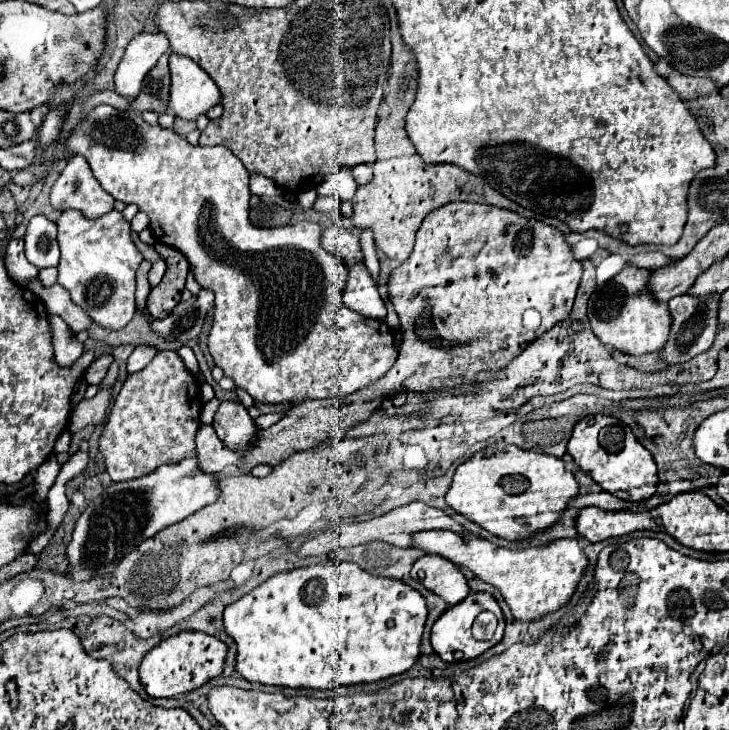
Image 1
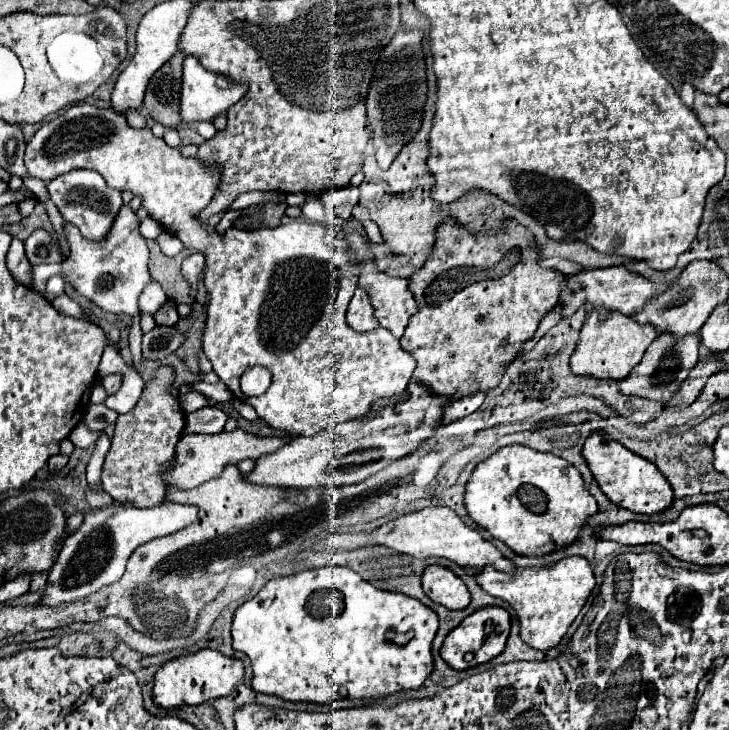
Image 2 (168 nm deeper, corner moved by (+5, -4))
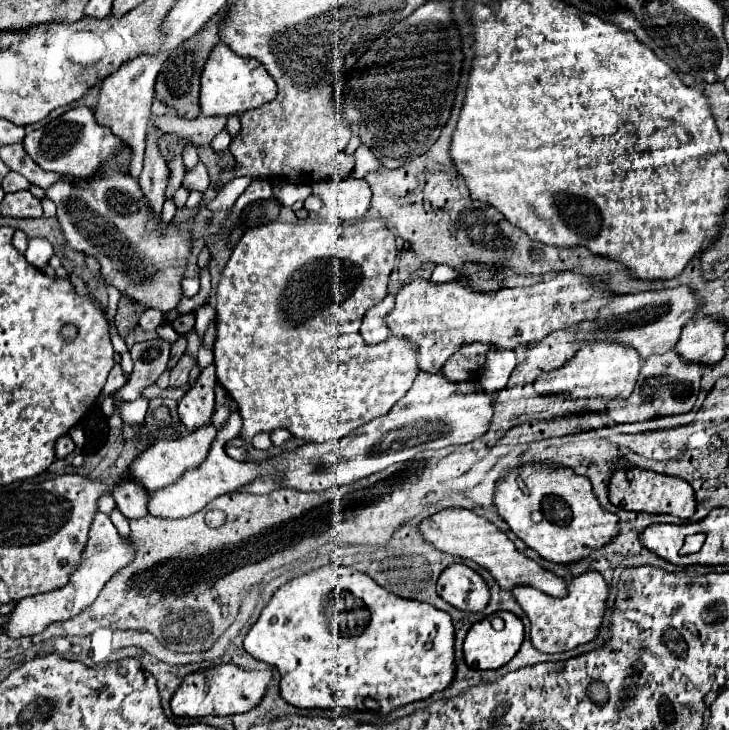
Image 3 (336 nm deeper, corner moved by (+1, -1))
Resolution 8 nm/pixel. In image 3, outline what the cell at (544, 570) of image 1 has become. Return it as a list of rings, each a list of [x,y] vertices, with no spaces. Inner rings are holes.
[[[584,573],[568,583],[568,597],[562,599],[548,597],[532,587],[516,587],[512,595],[532,623],[532,645],[542,653],[564,653],[576,649],[578,645],[594,641],[594,637],[598,635],[608,599],[608,585],[600,577],[600,573]]]

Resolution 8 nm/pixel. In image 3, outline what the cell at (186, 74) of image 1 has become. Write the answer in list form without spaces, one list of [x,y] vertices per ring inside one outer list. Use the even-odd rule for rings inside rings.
[[[216,45],[216,49],[208,57],[208,65],[202,73],[202,89],[200,89],[200,105],[202,115],[240,115],[244,111],[262,107],[270,103],[272,97],[278,95],[278,87],[270,73],[260,65],[260,61],[252,57],[236,55],[228,45]]]

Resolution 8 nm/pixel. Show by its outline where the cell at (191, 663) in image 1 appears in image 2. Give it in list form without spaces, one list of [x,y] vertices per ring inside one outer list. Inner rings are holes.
[[[202,648],[198,652],[172,658],[168,660],[168,664],[162,664],[156,670],[152,700],[162,708],[176,708],[182,704],[192,704],[192,706],[202,704],[206,700],[214,700],[230,694],[234,686],[242,682],[242,676],[244,676],[242,660],[228,658],[212,648]]]

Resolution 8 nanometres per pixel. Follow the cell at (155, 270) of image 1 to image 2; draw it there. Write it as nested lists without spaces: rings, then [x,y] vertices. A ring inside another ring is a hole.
[[[152,278],[152,282],[140,294],[140,312],[154,314],[164,304],[164,300],[168,300],[166,294],[164,294],[164,290],[160,288],[158,280]]]

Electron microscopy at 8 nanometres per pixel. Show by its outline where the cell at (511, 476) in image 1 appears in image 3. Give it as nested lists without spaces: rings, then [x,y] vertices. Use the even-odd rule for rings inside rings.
[[[524,465],[514,469],[496,483],[496,509],[530,549],[560,565],[588,557],[592,549],[608,545],[620,533],[618,515],[600,507],[590,481],[564,467]]]

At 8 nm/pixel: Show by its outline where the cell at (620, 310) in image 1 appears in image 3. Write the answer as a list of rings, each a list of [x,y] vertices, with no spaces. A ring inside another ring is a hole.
[[[586,343],[564,367],[538,377],[536,395],[564,395],[570,399],[590,399],[590,397],[628,399],[636,385],[640,365],[642,365],[640,355],[632,353],[632,349],[624,349],[624,345]]]

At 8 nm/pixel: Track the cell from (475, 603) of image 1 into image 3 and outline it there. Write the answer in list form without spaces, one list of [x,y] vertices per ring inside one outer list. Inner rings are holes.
[[[498,611],[504,619],[504,629],[494,631],[490,617],[472,625],[464,641],[464,657],[472,669],[498,669],[506,665],[520,649],[524,641],[522,621],[508,611]]]

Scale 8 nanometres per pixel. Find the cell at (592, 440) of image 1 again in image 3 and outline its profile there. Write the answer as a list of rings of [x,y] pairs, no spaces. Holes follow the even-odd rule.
[[[620,461],[618,471],[612,475],[610,485],[610,503],[636,513],[670,513],[682,519],[690,519],[696,511],[696,495],[688,481],[668,477],[662,473],[652,473],[644,469],[624,469],[624,461]]]

